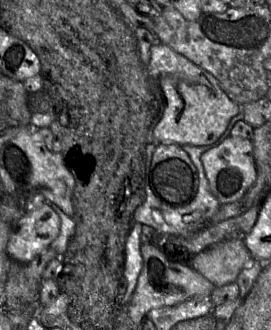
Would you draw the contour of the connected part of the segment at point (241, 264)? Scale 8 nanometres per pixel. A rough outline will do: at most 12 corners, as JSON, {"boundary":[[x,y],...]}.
{"boundary":[[232,238],[193,255],[190,266],[219,287],[252,258]]}

